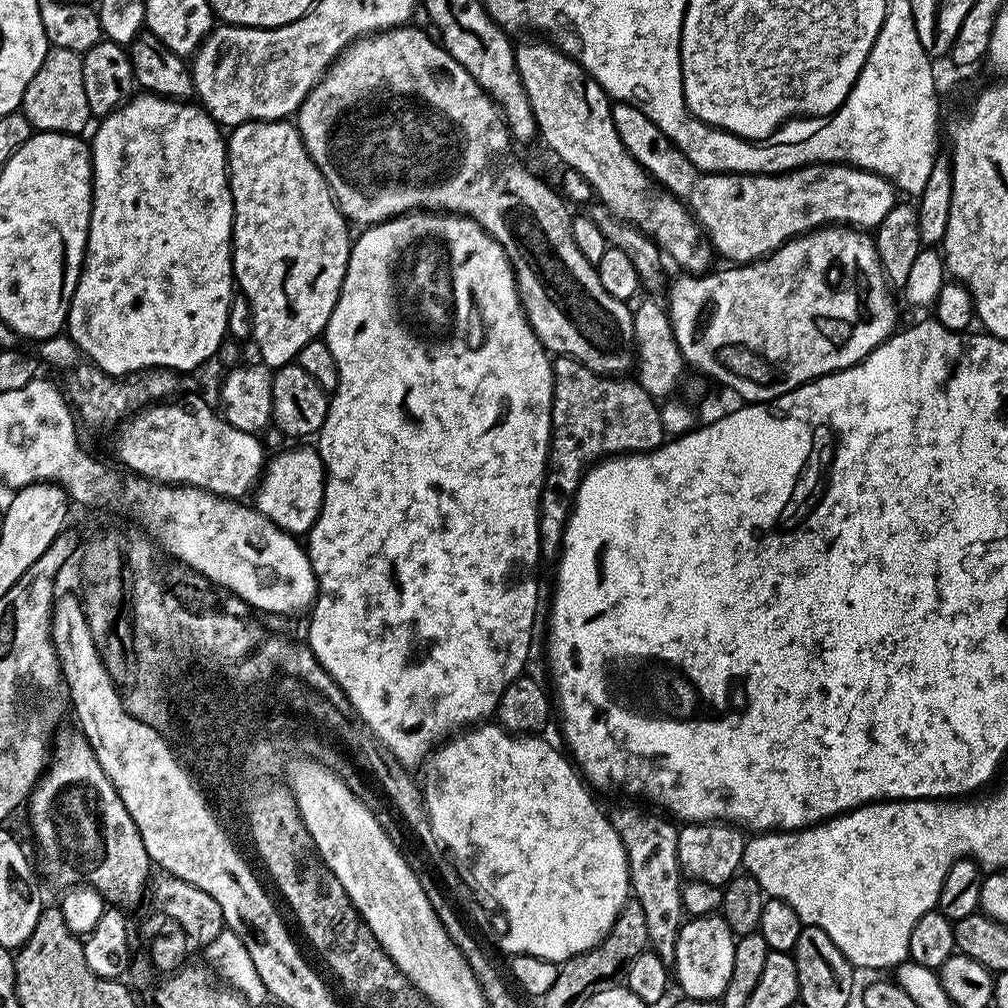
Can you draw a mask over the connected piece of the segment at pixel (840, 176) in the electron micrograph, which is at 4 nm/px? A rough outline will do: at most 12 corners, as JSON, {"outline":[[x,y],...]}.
{"outline":[[642,110],[624,149],[715,255],[762,260],[817,228],[874,230],[892,181],[851,164],[699,172]]}

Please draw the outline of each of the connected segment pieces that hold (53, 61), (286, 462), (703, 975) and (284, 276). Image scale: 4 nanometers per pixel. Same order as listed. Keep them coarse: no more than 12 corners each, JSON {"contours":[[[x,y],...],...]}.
{"contours":[[[49,47],[24,117],[42,132],[90,121],[82,56]],[[315,447],[267,461],[254,506],[283,532],[306,534],[324,501]],[[719,914],[680,925],[674,980],[719,1001],[737,937]],[[295,123],[227,133],[232,274],[275,370],[328,327],[350,224]]]}

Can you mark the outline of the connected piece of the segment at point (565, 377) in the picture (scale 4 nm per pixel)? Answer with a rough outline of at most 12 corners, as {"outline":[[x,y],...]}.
{"outline":[[552,360],[540,555],[560,555],[584,473],[665,443],[636,378]]}

